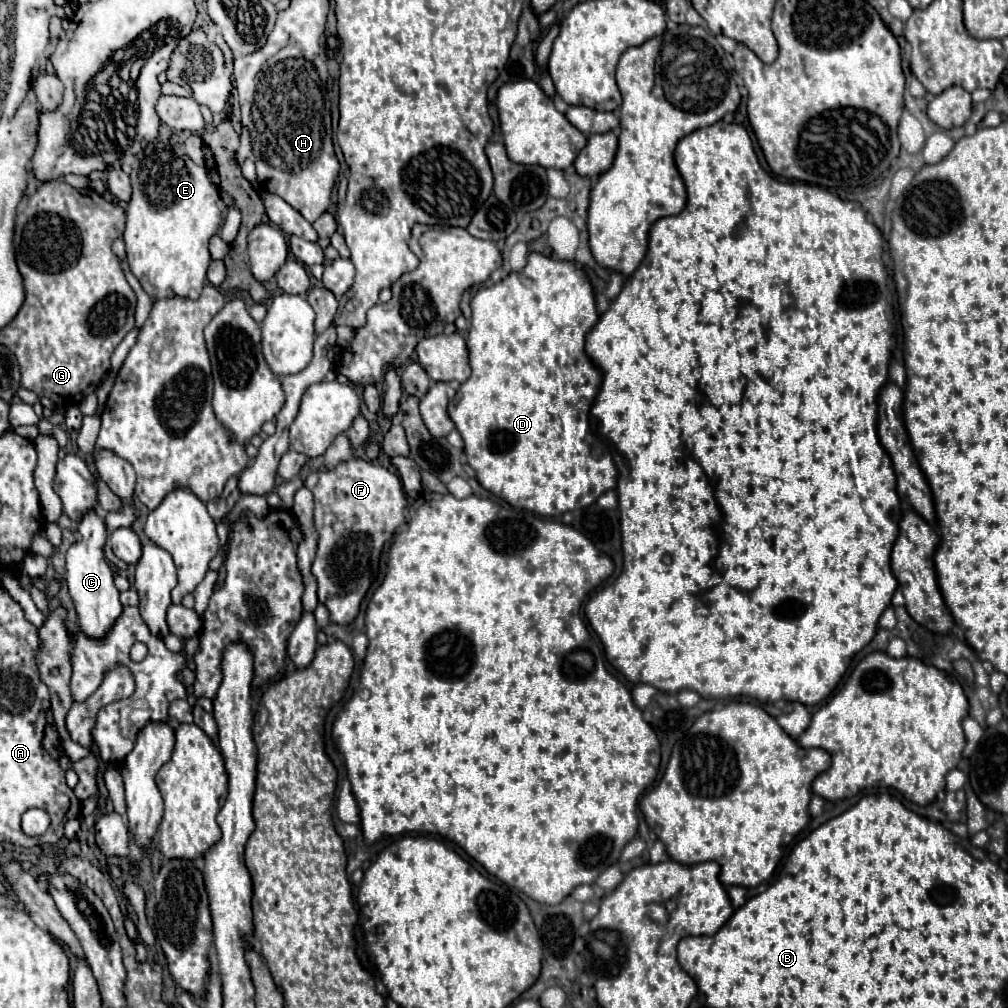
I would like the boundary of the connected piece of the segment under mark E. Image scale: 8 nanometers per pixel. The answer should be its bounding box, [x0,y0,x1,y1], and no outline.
[124,140,222,298]

